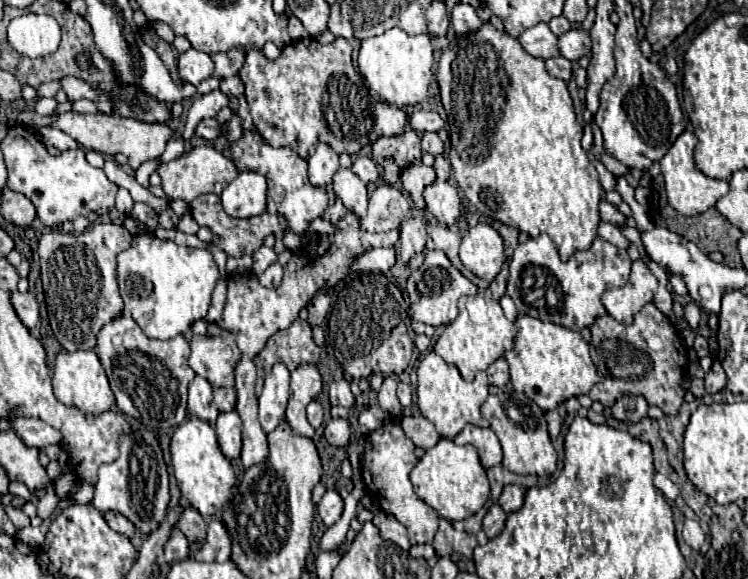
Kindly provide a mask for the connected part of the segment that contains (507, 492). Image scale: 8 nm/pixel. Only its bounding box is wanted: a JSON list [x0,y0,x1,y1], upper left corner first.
[498,484,524,514]

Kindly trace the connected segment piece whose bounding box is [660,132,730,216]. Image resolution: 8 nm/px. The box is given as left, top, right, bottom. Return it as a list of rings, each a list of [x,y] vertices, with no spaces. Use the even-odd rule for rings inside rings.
[[[682,132],[678,136],[678,140],[672,144],[672,148],[664,154],[664,158],[660,160],[662,166],[662,176],[666,182],[666,194],[668,194],[668,202],[670,206],[682,214],[682,216],[696,216],[706,212],[708,208],[712,208],[724,194],[728,194],[728,180],[714,180],[708,178],[706,174],[702,174],[696,166],[694,166],[694,158],[692,158],[692,150],[696,148],[698,138],[692,132]]]

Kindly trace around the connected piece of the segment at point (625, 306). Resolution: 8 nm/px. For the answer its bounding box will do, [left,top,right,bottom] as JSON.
[602,258,658,324]

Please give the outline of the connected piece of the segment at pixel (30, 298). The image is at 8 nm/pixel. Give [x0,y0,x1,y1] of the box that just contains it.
[10,290,40,330]

